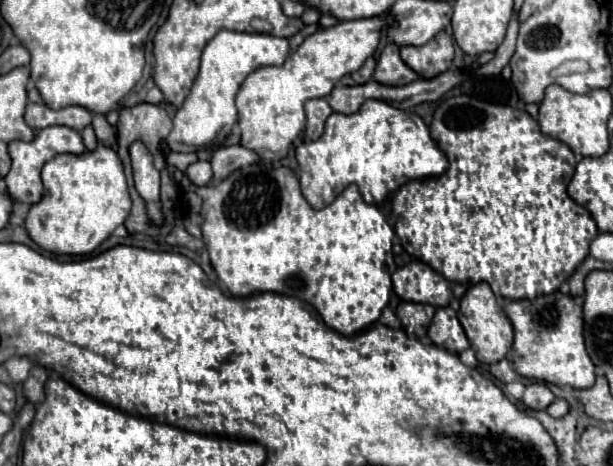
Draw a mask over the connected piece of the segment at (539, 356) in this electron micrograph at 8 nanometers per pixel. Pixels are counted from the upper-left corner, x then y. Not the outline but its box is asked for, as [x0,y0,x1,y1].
[503,291,595,389]

